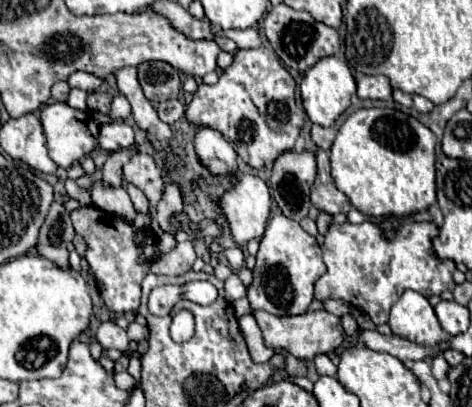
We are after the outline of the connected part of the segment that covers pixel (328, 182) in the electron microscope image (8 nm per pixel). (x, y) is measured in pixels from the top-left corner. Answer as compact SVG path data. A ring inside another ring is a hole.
M316 148L314 156L316 156L316 162L318 162L318 176L316 176L312 194L310 194L314 206L328 212L328 214L338 214L338 212L348 214L352 204L346 198L346 194L340 192L336 188L336 184L334 184L334 178L330 174L330 158L328 158L328 154L322 148Z

